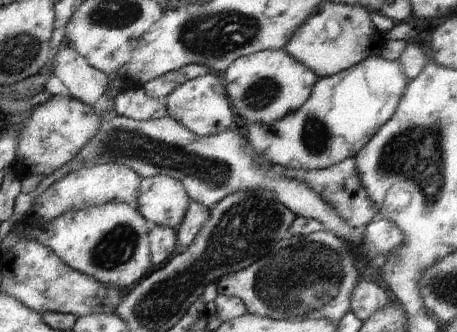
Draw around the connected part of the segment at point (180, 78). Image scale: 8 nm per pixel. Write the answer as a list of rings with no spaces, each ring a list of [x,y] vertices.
[[[190,64],[176,71],[168,72],[155,80],[149,81],[144,87],[144,92],[152,99],[162,99],[169,96],[179,85],[185,81],[206,75],[208,69],[205,65]]]

